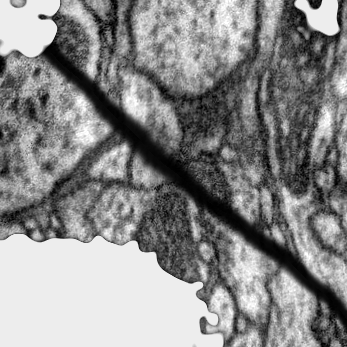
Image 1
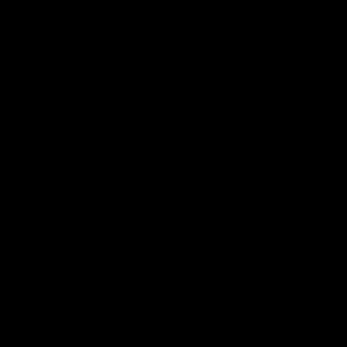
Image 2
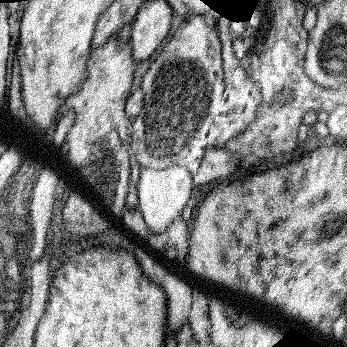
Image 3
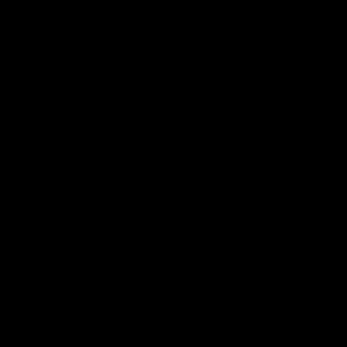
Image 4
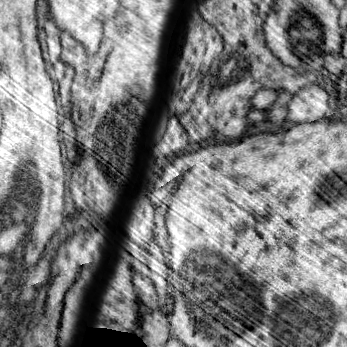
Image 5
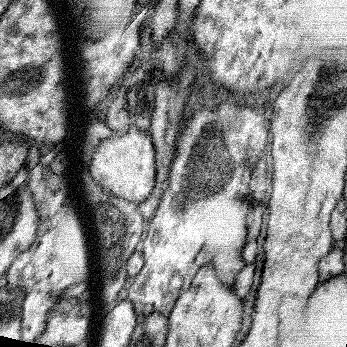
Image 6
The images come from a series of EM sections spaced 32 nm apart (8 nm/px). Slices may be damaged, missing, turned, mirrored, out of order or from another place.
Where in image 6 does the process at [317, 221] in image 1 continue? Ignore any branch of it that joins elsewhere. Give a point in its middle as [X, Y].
[331, 264]

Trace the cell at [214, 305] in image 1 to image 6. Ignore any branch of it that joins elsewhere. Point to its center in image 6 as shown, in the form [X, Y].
[116, 329]

